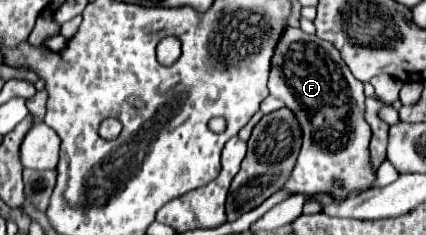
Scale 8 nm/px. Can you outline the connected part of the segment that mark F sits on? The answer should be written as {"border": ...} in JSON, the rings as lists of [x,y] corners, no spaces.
{"border":[[[286,25],[272,55],[268,89],[272,97],[280,99],[296,115],[302,127],[302,149],[292,169],[292,175],[284,183],[282,191],[304,193],[304,195],[326,193],[334,201],[344,201],[352,193],[362,193],[372,189],[376,181],[376,169],[372,167],[370,149],[368,149],[372,139],[372,129],[364,119],[364,111],[366,111],[364,85],[352,75],[352,71],[346,67],[344,59],[340,57],[340,53],[334,49],[332,43],[316,35],[308,35],[302,29],[294,29]]]}

